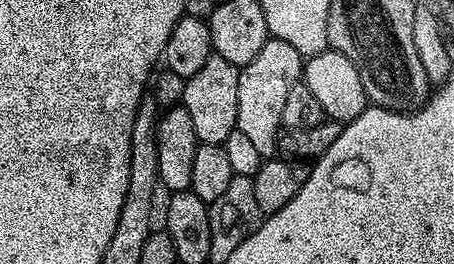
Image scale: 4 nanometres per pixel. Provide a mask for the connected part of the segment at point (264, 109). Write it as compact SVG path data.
M269 37L266 44L262 44L262 52L250 60L250 64L242 67L238 80L238 120L236 129L247 136L250 144L254 144L257 155L267 160L277 153L276 141L280 138L282 129L282 108L286 105L286 96L290 88L294 88L301 81L305 55L298 52L298 48L286 44L286 40Z

